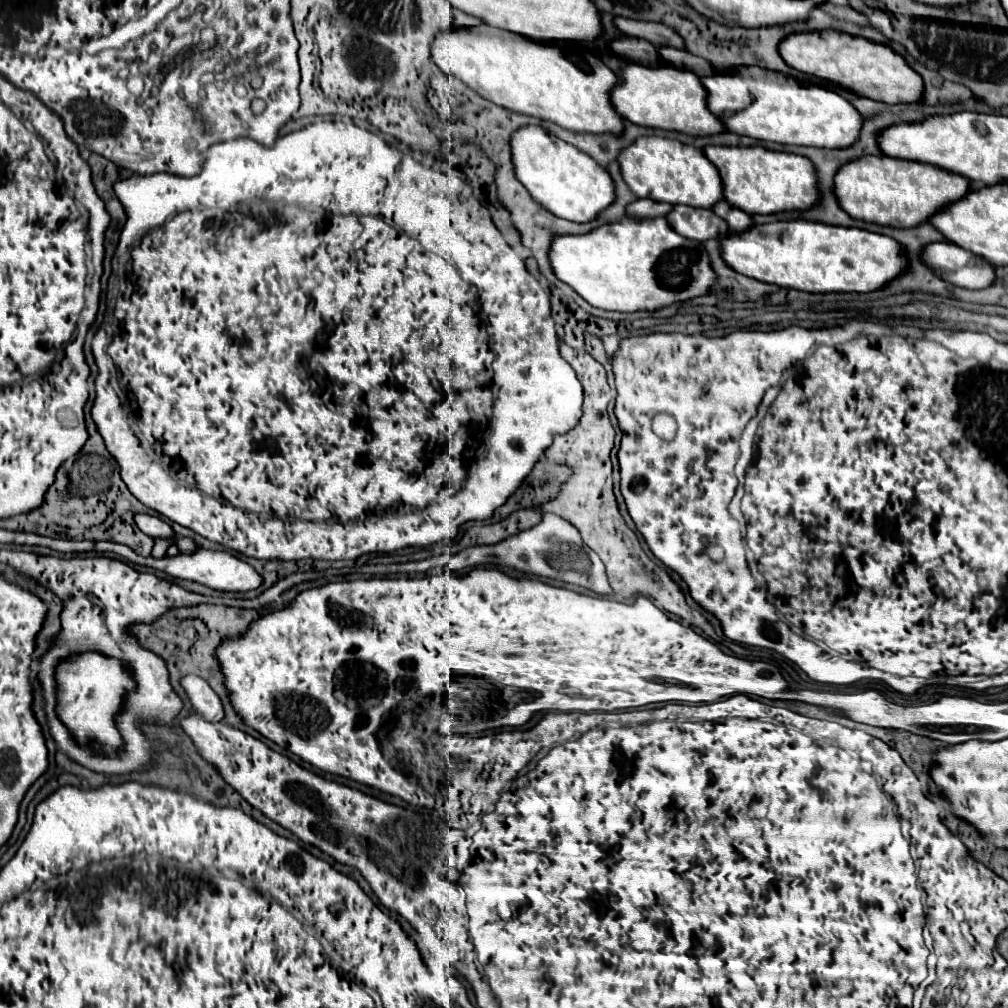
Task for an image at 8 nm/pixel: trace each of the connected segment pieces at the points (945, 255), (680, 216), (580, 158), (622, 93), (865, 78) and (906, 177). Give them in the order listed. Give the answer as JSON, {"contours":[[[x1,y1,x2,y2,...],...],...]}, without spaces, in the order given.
{"contours":[[[950,242,928,244,922,252,922,260,946,282,968,290,982,290,996,278,996,268,990,262,968,254,968,250,960,250,960,246,950,246]],[[674,206,672,214,668,214,666,220,684,238,696,242,706,242,708,238,724,238,730,232,728,224,712,210,692,206]],[[524,126,514,132,512,160,518,180,526,186,532,198,564,220,592,222,600,210,606,210,616,200,616,188,608,170,598,166,576,146,554,138,540,126]],[[636,62,628,64,628,68,620,74,620,84,612,90,612,106,618,114,622,114,622,118,648,128,674,130,690,136,712,136,726,132,722,122,708,110,706,90,700,76,672,64,662,64,656,68]],[[836,30,792,34,780,44,780,54,786,60,786,64,790,64,792,68,804,74,812,74,814,77,836,82,844,88,858,92,860,96,866,96,878,102,884,102,884,100,886,104,920,102,924,94,922,76,908,66,904,56,900,56,898,52,894,52,884,44,878,44,860,36,852,36]],[[862,156,842,166,836,174,836,196,852,218,892,228,914,228,924,224,928,222,928,214,936,214,940,206,956,202,956,198,968,194,968,190,970,182,960,174,888,156]]]}

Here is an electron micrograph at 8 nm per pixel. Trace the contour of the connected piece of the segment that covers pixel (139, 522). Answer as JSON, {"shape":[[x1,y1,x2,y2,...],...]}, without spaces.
{"shape":[[134,514,134,522,136,522,136,526,144,534,148,534,152,538,170,538,170,536,174,536,170,524,166,524,164,520,160,520,156,516,150,516,150,514]]}

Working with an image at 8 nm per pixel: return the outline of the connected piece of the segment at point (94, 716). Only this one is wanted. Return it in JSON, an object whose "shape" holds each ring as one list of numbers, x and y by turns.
{"shape":[[86,652,60,664,56,672,56,682,58,682,58,714,62,722,70,728,74,738,80,744,98,740,102,744,108,744,110,750,116,750,122,744,122,738,114,724,114,714,122,708,124,694,128,694,134,688,134,680,130,678,126,666,120,660,106,658,98,652]]}

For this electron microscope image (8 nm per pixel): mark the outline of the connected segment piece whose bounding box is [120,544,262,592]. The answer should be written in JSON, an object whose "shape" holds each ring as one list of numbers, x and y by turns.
{"shape":[[120,544,120,556,130,560,132,564,142,564,142,566,150,566,156,570,162,570,174,578,184,578,184,580,192,580,198,584,204,584,212,590,222,590,222,592,248,592,254,590,262,584,262,578,256,574,256,570,252,566,248,566,246,562,242,562,240,558,232,556,230,552,220,552,220,550,206,550,206,548,196,548,190,554,182,554,178,552,176,556,164,556,164,558,144,558,140,554,136,554,134,550,130,550,128,546]]}

